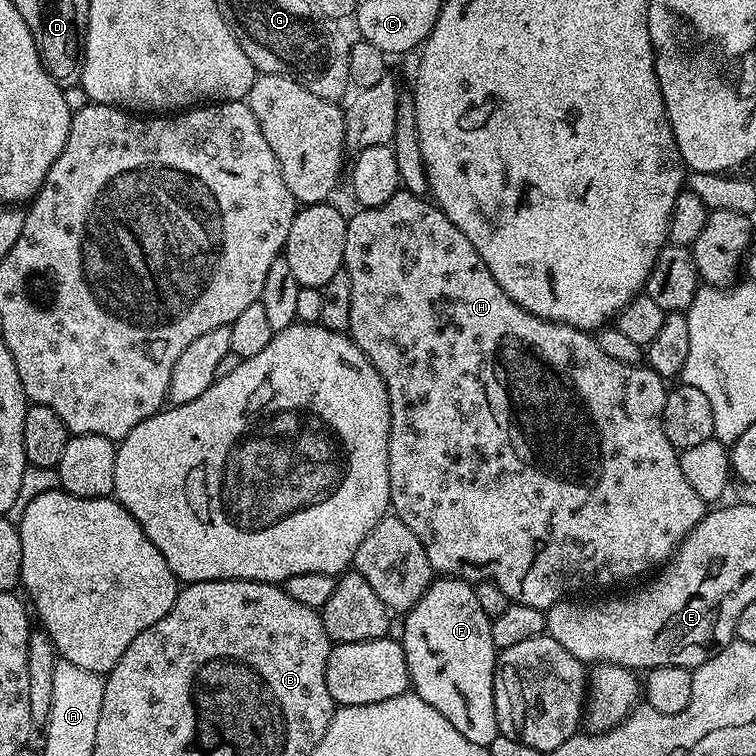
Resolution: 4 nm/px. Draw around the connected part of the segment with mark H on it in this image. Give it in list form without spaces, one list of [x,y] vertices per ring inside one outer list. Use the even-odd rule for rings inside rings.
[[[405,190],[395,192],[389,200],[382,202],[382,206],[356,210],[353,216],[347,217],[347,222],[343,271],[350,274],[350,326],[348,332],[352,341],[362,350],[362,354],[366,354],[366,358],[370,358],[370,362],[378,370],[378,374],[386,386],[386,394],[390,402],[390,434],[388,435],[388,469],[390,470],[390,498],[392,499],[390,508],[396,517],[402,522],[406,522],[406,526],[410,526],[414,538],[418,538],[418,542],[422,542],[422,550],[426,550],[426,558],[430,562],[433,573],[439,574],[441,577],[455,576],[458,580],[469,582],[489,580],[506,593],[509,602],[547,610],[553,608],[559,600],[569,599],[576,594],[579,588],[608,588],[611,584],[620,584],[623,580],[634,579],[635,576],[643,577],[667,564],[676,555],[676,549],[684,541],[686,534],[690,534],[690,530],[694,530],[694,526],[698,526],[698,522],[704,517],[706,505],[702,498],[698,498],[698,493],[690,487],[690,482],[686,482],[680,465],[680,453],[670,442],[670,438],[666,438],[666,430],[662,430],[662,410],[666,406],[666,398],[669,393],[663,378],[643,363],[627,364],[610,358],[602,351],[602,346],[598,346],[595,335],[589,334],[583,328],[559,324],[557,320],[543,320],[530,314],[522,306],[518,306],[518,302],[514,302],[514,298],[510,298],[510,294],[506,294],[506,290],[502,290],[502,286],[498,286],[498,282],[494,282],[494,274],[490,274],[490,270],[486,270],[486,262],[482,262],[478,250],[474,250],[474,246],[470,246],[470,238],[466,238],[466,234],[462,234],[462,230],[458,230],[458,226],[454,226],[454,222],[450,222],[450,218],[446,218],[442,209],[436,207],[431,199],[425,198],[423,195],[415,196]]]

